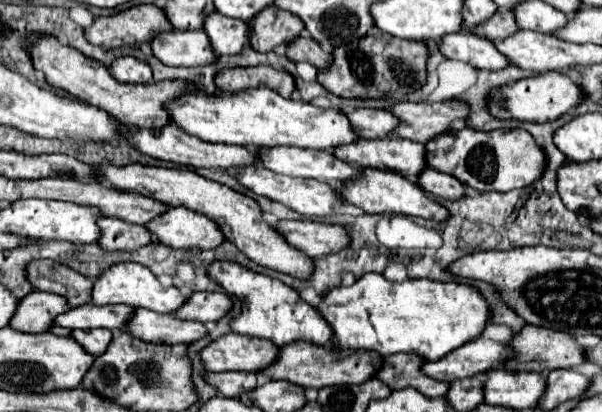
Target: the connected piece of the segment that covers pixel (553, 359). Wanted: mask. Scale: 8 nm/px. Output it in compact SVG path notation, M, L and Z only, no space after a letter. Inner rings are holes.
M525 325L521 329L521 333L517 333L509 341L509 345L513 345L513 349L517 349L517 357L511 357L509 361L505 361L505 367L509 371L537 371L537 373L541 373L541 371L553 371L553 369L579 365L579 363L585 361L583 345L579 345L567 333L545 329L545 327L539 327L539 325Z

